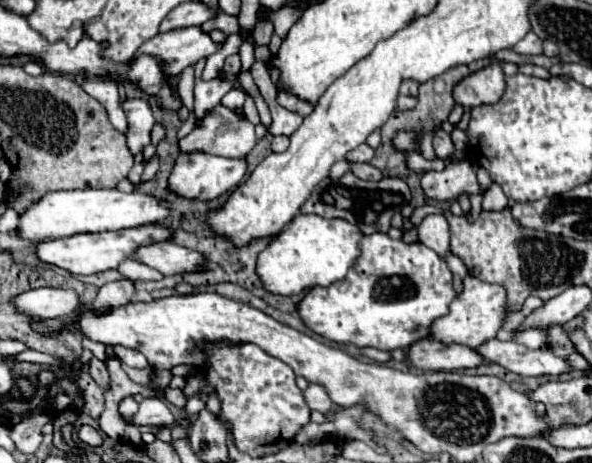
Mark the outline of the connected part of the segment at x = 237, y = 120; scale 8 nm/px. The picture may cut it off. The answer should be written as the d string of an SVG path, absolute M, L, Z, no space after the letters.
M218 104L210 114L202 120L202 126L192 130L186 138L180 140L180 150L190 152L190 150L204 150L216 156L226 156L226 158L242 158L250 152L250 145L255 145L257 138L255 135L255 126L238 110L226 108Z

